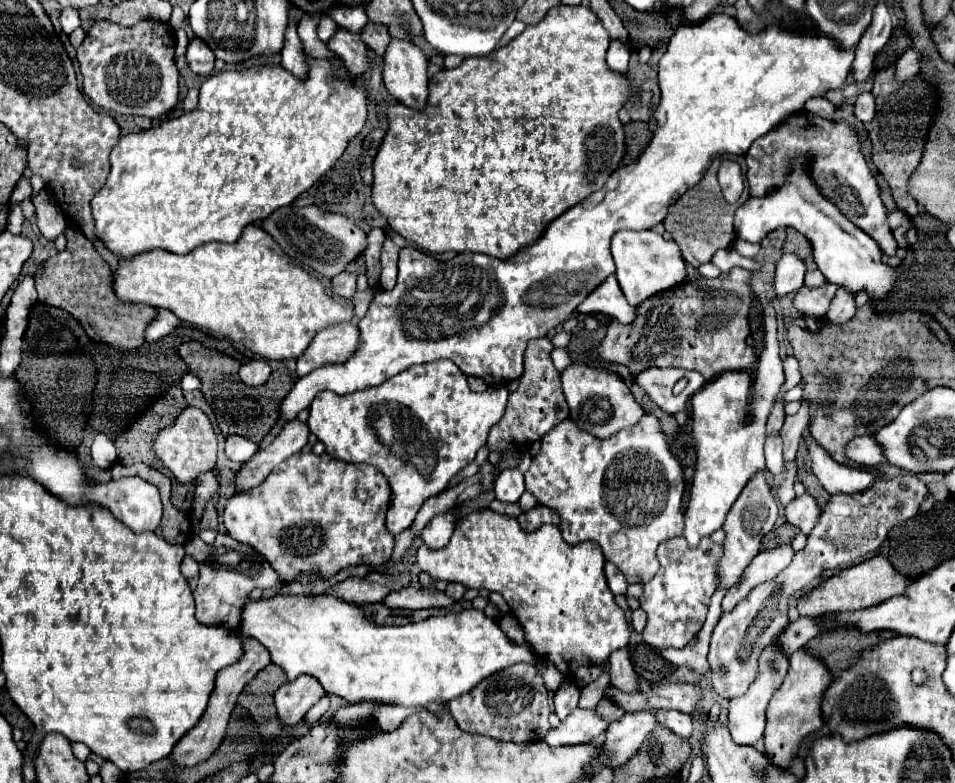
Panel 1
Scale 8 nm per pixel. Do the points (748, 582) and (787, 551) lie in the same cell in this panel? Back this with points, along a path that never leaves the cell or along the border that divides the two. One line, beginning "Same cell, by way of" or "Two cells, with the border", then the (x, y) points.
Same cell, by way of (770, 569)

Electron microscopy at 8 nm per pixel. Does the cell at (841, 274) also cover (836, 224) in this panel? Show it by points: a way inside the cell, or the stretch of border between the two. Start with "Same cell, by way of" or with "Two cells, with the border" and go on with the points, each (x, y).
Same cell, by way of (836, 249)

